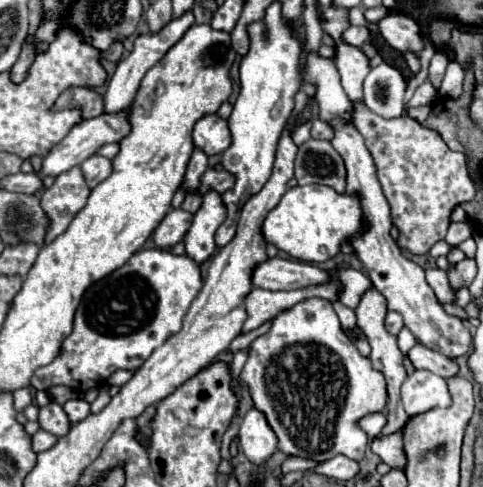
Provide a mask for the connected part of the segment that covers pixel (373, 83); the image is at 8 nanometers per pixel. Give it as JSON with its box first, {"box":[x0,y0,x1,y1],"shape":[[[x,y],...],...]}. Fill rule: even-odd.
{"box":[364,63,404,119],"shape":[[[382,63],[374,67],[364,81],[364,103],[384,119],[400,117],[404,113],[404,89],[404,75],[396,67]]]}

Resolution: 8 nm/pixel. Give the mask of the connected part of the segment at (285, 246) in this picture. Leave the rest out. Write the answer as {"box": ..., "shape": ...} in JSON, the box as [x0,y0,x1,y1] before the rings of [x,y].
{"box":[262,185,368,263],"shape":[[[296,185],[288,189],[280,203],[268,213],[262,231],[268,243],[274,243],[290,257],[308,263],[324,263],[336,257],[340,247],[350,243],[352,237],[364,235],[368,231],[368,223],[364,219],[358,193],[336,193],[326,185]]]}

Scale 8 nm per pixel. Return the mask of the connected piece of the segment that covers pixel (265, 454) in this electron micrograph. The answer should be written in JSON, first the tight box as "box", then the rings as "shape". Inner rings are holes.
{"box":[240,407,278,463],"shape":[[[252,407],[240,423],[240,445],[244,455],[252,463],[264,463],[278,447],[278,439],[274,431],[270,431],[270,425],[266,423],[266,415]]]}

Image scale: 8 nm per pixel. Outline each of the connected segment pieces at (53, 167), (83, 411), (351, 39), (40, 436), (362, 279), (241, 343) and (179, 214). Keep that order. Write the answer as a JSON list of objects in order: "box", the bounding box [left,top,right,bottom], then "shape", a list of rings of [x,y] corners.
[{"box":[42,111,130,175],"shape":[[[122,111],[122,115],[98,115],[94,119],[84,119],[82,123],[74,125],[72,131],[46,155],[46,159],[42,161],[42,175],[60,175],[64,171],[68,171],[70,167],[80,165],[82,161],[86,161],[88,157],[96,155],[98,149],[106,143],[118,143],[122,139],[122,135],[130,133],[130,111]]]},{"box":[64,399,90,423],"shape":[[[72,399],[64,403],[64,411],[68,413],[72,423],[78,423],[90,415],[90,403],[84,399]]]},{"box":[344,27,370,45],"shape":[[[350,27],[346,33],[344,33],[344,41],[350,43],[350,45],[362,45],[370,39],[370,31],[366,27]]]},{"box":[32,429,56,453],"shape":[[[40,429],[38,433],[34,433],[34,435],[32,435],[32,447],[34,447],[34,451],[36,451],[36,453],[50,449],[54,443],[56,443],[56,437],[54,437],[54,435],[50,435],[48,431],[42,431],[42,429]]]},{"box":[338,265,372,309],"shape":[[[346,265],[338,267],[338,271],[340,271],[338,279],[340,279],[340,283],[344,285],[344,291],[342,291],[342,295],[340,295],[340,301],[346,303],[346,307],[354,309],[354,307],[358,305],[362,293],[364,293],[368,287],[372,287],[372,283],[370,283],[368,275],[364,275],[364,273],[360,273],[360,271],[354,271],[354,269],[346,267]]]},{"box":[228,320,273,354],"shape":[[[273,320],[267,321],[266,323],[262,324],[257,329],[252,330],[249,333],[237,336],[229,345],[228,349],[233,354],[240,349],[244,349],[244,347],[248,347],[253,340],[257,337],[267,333],[271,327]]]},{"box":[154,209,192,249],"shape":[[[172,209],[156,227],[154,231],[154,243],[162,249],[170,249],[172,245],[176,245],[178,241],[182,241],[182,237],[186,235],[186,231],[190,229],[192,223],[192,213],[184,211],[184,209]]]}]

